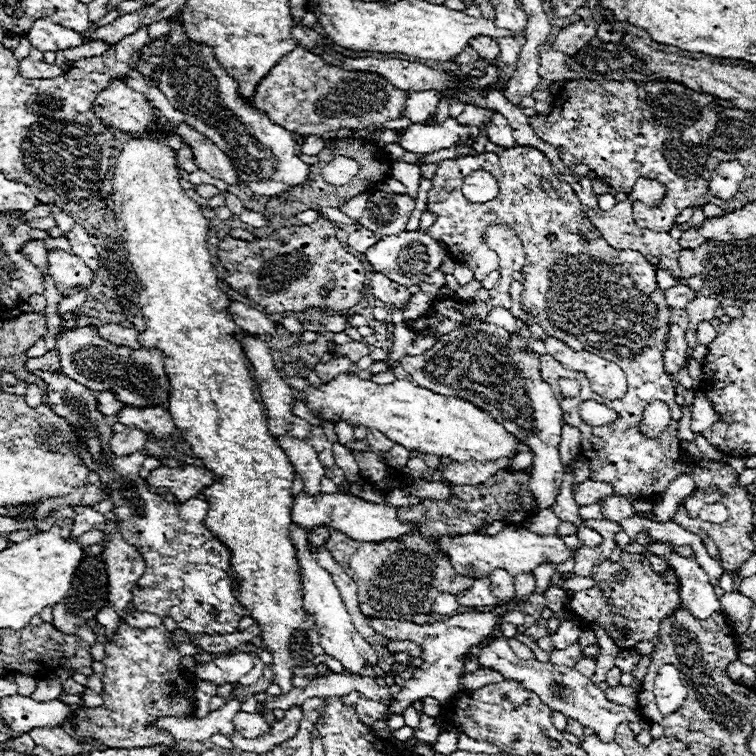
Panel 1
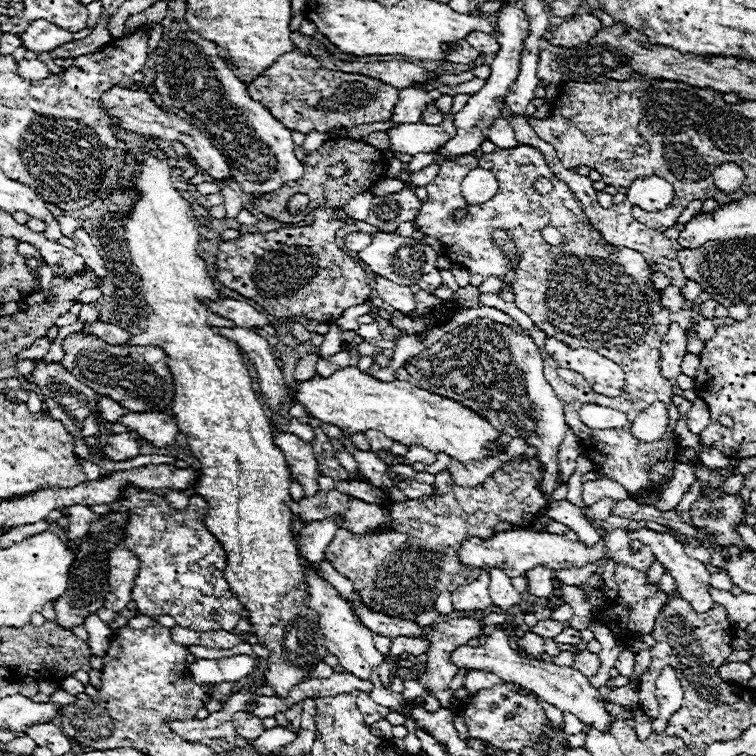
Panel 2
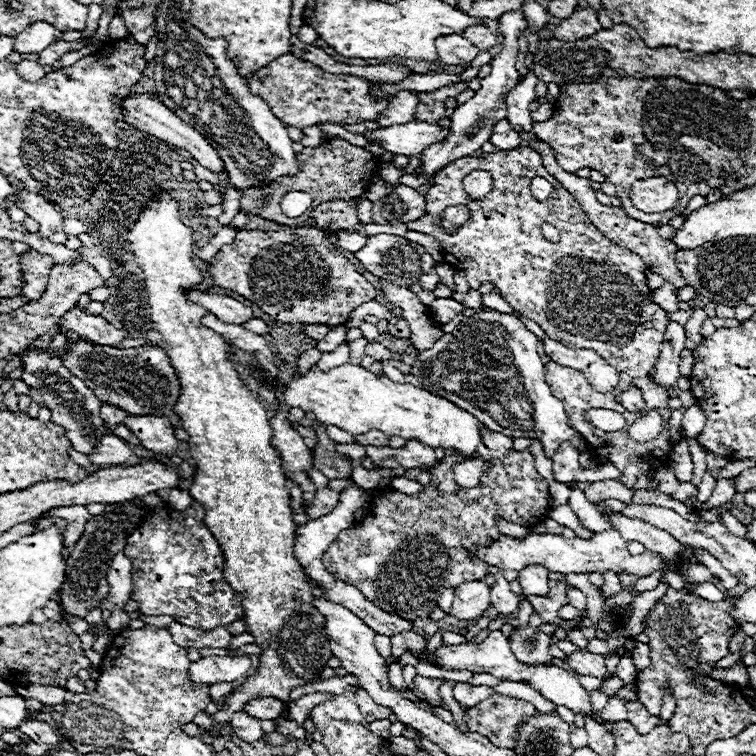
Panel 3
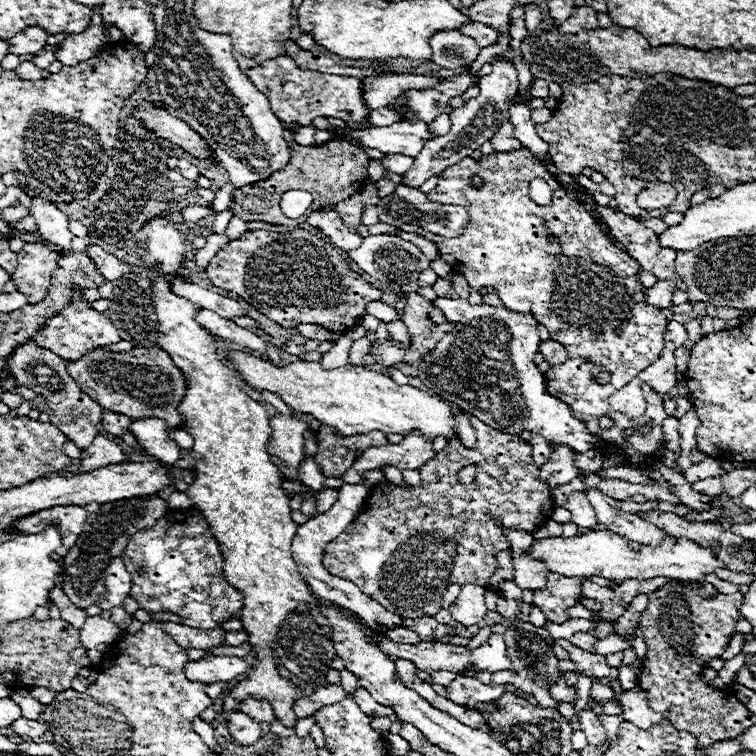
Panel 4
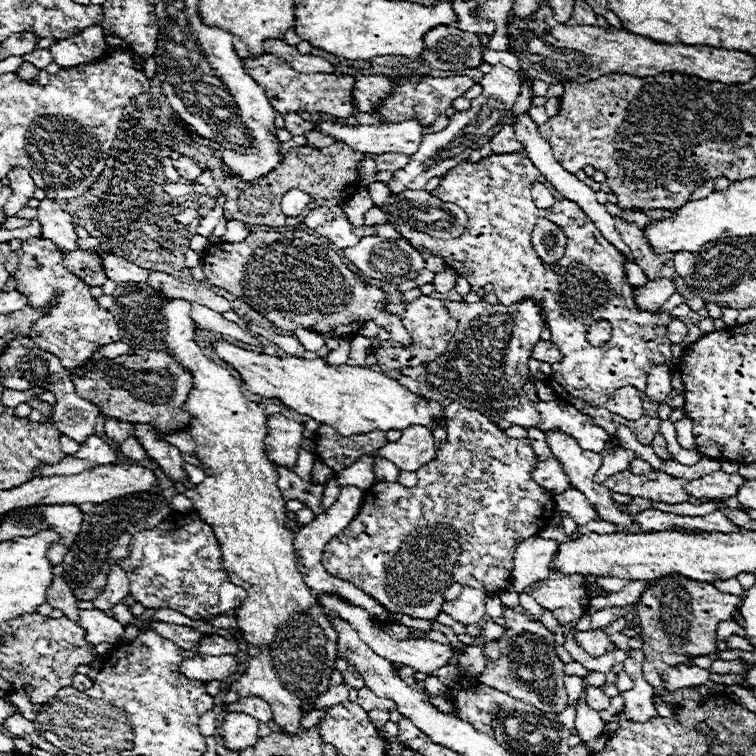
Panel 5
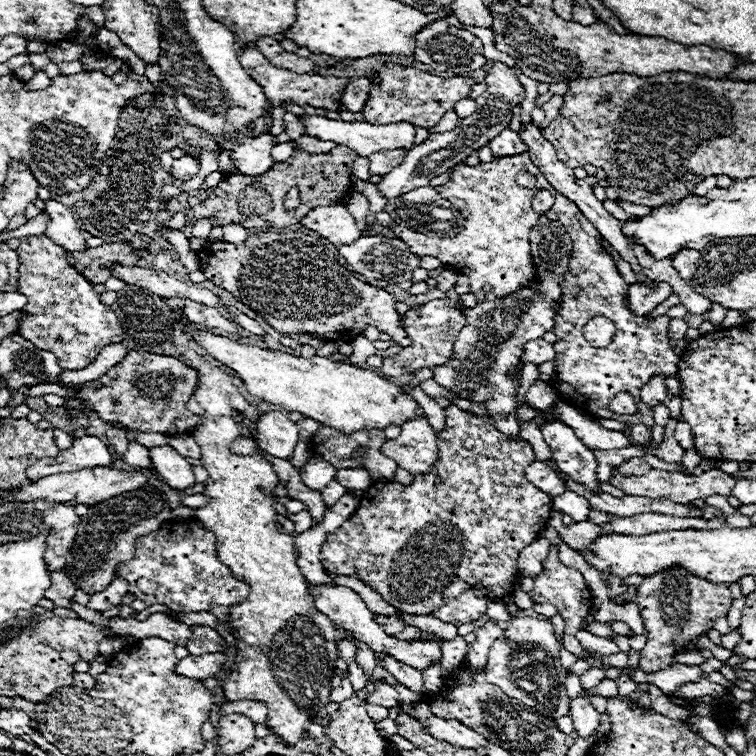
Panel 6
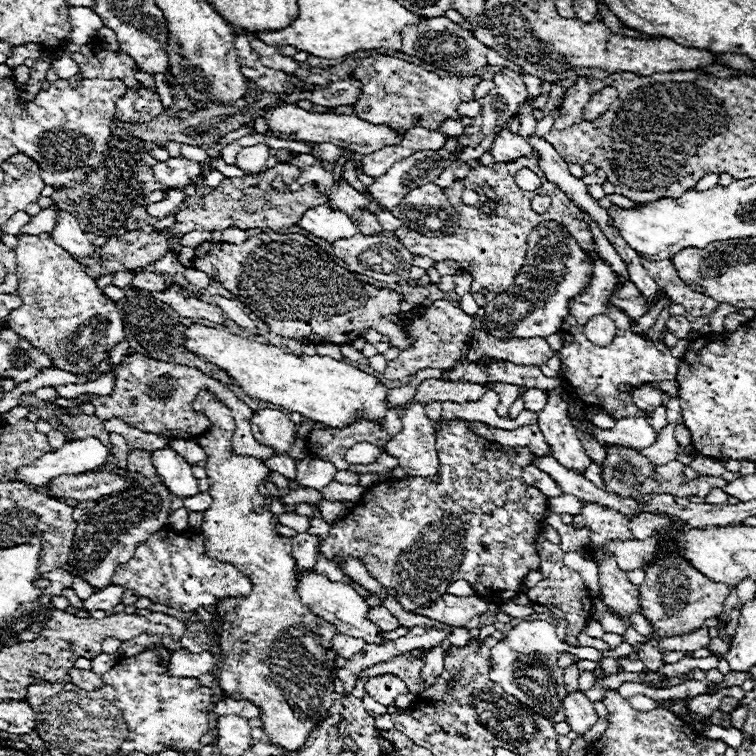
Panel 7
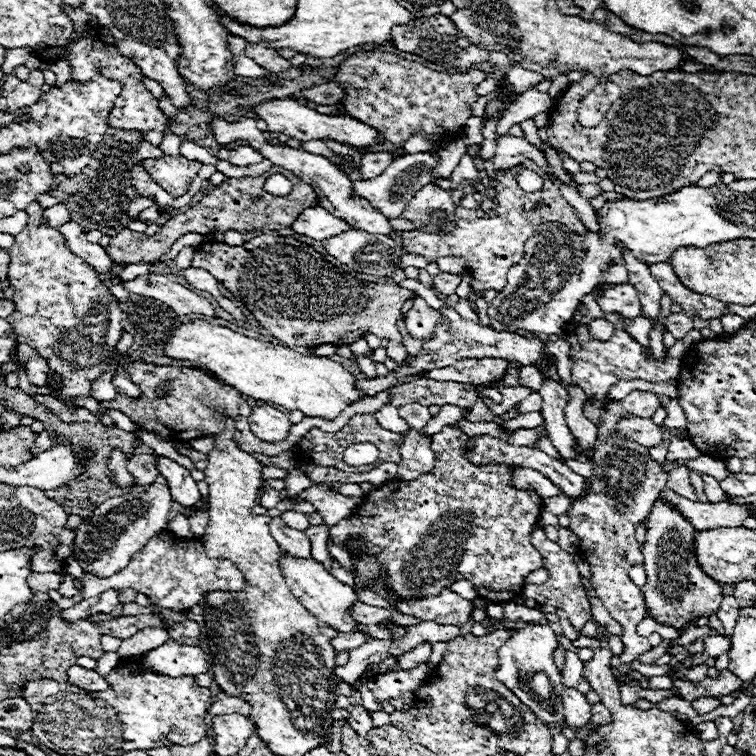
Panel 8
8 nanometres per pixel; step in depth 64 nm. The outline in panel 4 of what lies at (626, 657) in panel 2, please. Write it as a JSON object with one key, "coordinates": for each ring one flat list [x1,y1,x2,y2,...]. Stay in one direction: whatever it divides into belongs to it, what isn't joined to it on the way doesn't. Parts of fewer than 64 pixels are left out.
{"coordinates":[[622,664,620,666,620,670,618,670,618,682,620,682,620,688,622,690,632,690,636,686,636,676,630,670,628,664]]}

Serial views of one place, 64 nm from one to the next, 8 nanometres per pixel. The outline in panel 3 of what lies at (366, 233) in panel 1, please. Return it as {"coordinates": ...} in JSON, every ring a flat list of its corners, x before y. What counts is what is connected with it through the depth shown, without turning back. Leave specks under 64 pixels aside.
{"coordinates":[[344,230,336,232,336,244,342,246,344,250,348,250,348,252,360,250,366,242,368,242,368,238,366,236,360,236,358,232,344,232]]}

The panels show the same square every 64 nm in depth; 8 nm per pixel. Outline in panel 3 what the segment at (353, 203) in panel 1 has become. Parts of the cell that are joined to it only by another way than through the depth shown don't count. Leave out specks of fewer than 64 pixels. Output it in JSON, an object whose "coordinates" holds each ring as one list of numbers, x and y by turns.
{"coordinates":[[360,200,358,206,356,206,356,212,358,212,358,220,362,224,370,224,372,222,372,202,370,200]]}

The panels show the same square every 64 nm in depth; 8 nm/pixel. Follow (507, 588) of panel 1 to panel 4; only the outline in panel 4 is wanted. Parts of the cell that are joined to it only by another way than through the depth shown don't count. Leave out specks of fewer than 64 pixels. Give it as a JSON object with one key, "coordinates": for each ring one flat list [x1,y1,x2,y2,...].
{"coordinates":[[502,596,496,598,496,612,506,616,512,624,510,624,510,630,512,632,506,632,504,634,504,640,506,640,506,646,510,648,508,650,508,656,510,660,514,662,514,670,516,674,512,672,498,672,498,674,488,674,488,672,479,672,475,675,476,678,480,678,482,682,486,684,514,684,516,688,520,688,522,692,528,692,528,694,534,694,536,700,544,706,544,708,556,708,558,702,554,698,548,698,548,686,546,686,546,680,548,678,554,678,556,672,558,672,558,658,554,656,552,652,552,646,554,646,554,640,552,636,544,630,544,628,536,628,532,624,524,624,520,622,518,618,514,618,518,614,518,602,516,600,506,600]]}

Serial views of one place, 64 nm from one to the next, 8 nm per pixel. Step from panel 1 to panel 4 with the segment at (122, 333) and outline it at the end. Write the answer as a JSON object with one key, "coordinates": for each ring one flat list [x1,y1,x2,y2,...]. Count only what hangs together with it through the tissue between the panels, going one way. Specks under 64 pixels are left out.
{"coordinates":[[72,302,70,306,66,306,60,314,56,314,48,326,44,330,40,330,36,336,34,336,34,342,40,346,40,348,48,348,52,350,54,354,58,354,60,358,64,358,66,362,68,360,76,360,80,358,82,354,86,354,88,350,94,350,98,346,110,346,110,344,116,344,120,342,122,338,118,336,118,330,114,328,114,324,102,314,102,312,96,312,90,308,88,302]]}

